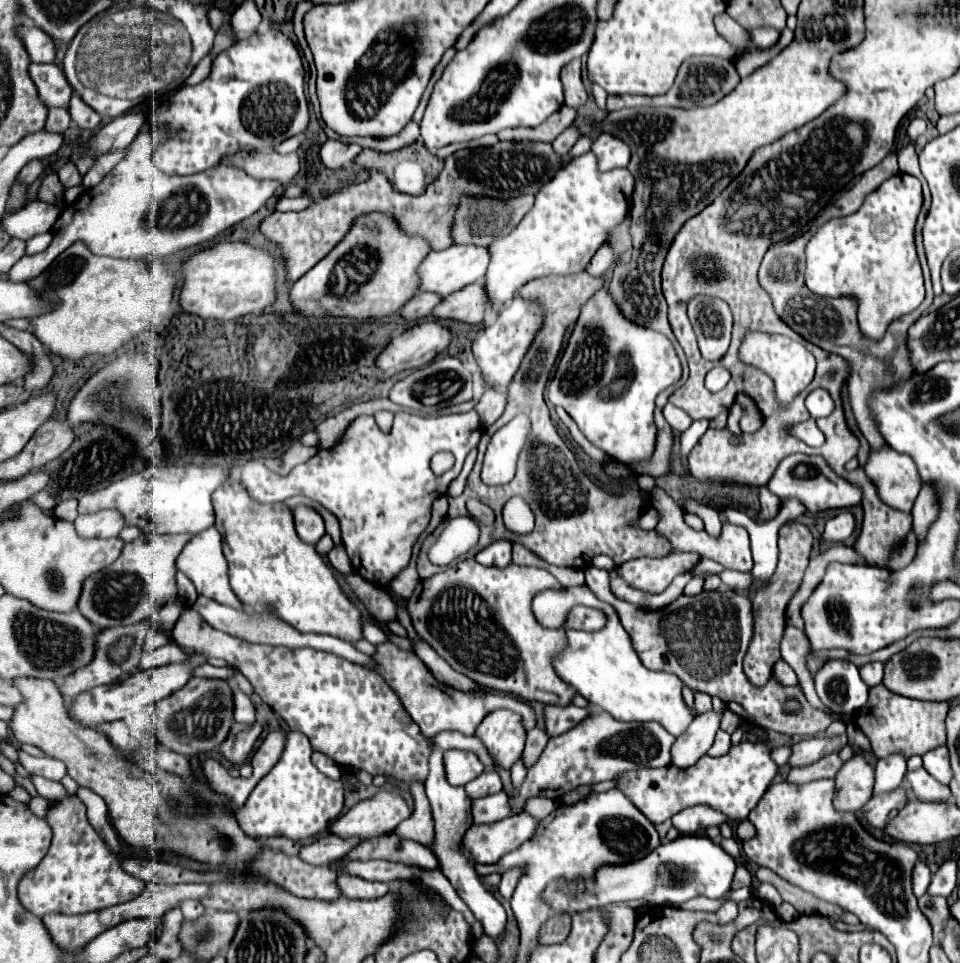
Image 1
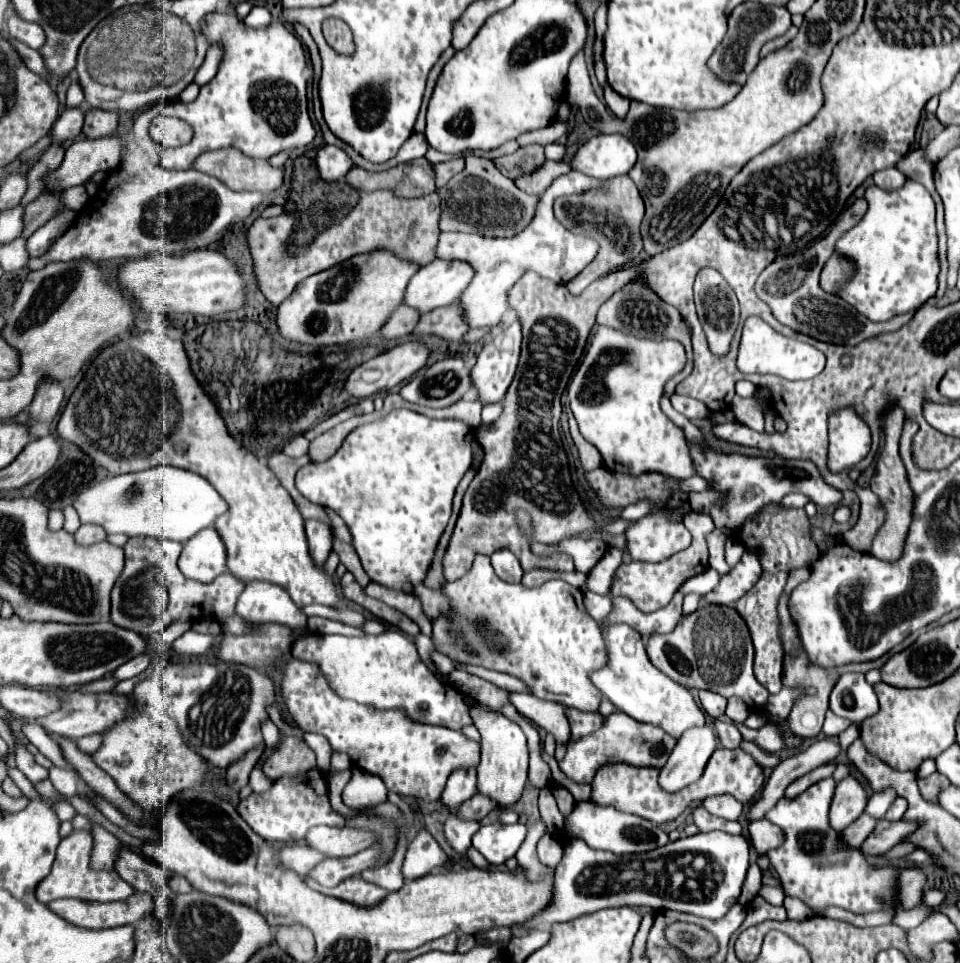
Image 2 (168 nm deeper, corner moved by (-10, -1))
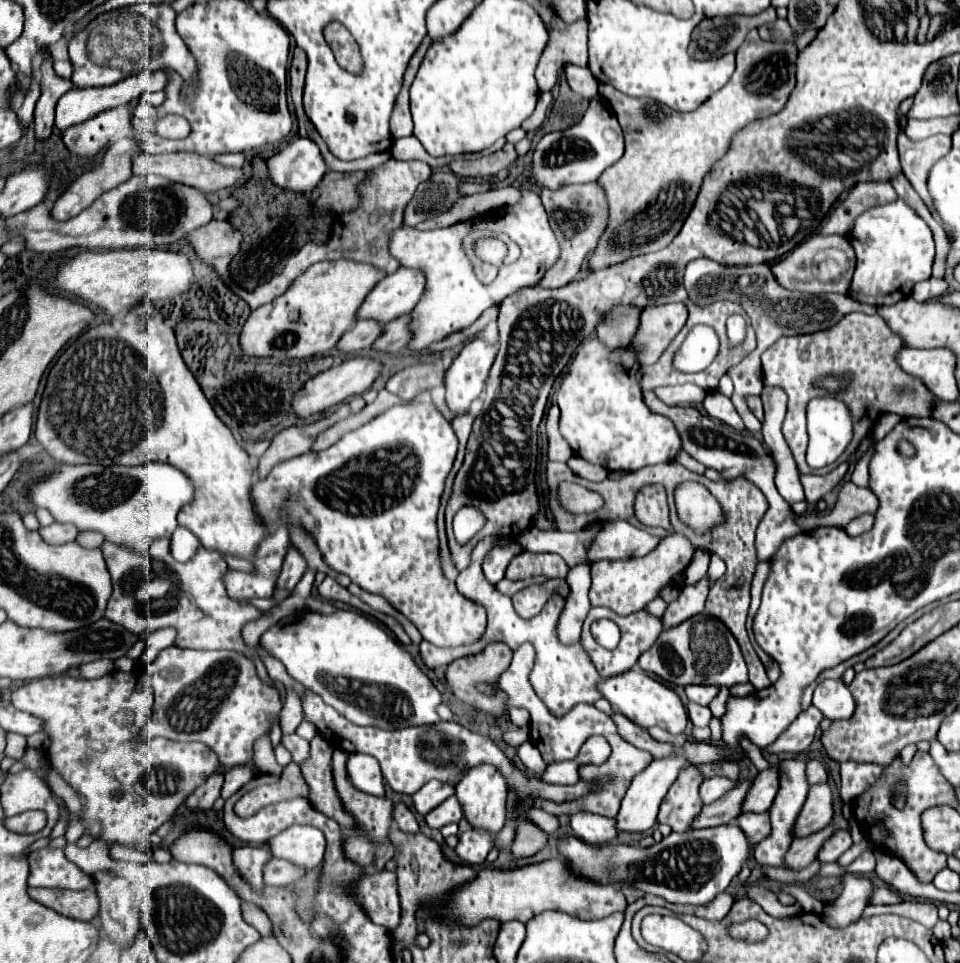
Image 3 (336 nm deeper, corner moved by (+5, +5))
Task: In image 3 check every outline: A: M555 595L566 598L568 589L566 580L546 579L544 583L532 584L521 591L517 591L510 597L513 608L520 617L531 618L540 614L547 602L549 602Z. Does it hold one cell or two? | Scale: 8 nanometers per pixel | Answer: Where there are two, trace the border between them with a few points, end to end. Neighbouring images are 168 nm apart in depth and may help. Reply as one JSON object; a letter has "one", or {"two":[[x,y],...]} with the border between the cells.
{"A":"one"}

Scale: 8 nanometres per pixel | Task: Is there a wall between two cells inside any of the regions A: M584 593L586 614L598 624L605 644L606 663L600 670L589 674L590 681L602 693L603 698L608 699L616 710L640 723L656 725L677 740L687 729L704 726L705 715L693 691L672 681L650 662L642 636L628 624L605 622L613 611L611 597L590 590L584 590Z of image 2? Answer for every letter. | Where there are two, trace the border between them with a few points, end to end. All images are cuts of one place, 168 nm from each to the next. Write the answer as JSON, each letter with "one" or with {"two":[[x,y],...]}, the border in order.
{"A":"one"}

